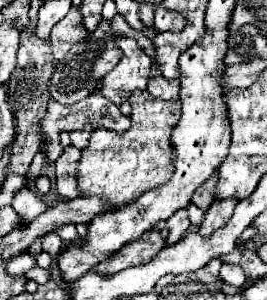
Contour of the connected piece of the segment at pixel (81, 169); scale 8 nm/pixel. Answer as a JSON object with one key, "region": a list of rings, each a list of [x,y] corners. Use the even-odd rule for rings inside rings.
{"region":[[[137,90],[129,98],[131,102],[131,128],[125,134],[113,134],[105,128],[91,132],[91,140],[85,150],[81,150],[81,160],[77,164],[77,188],[83,196],[99,196],[113,208],[121,208],[125,202],[135,200],[141,192],[163,184],[173,172],[169,136],[181,116],[181,102],[167,102],[151,96],[147,90]]]}

